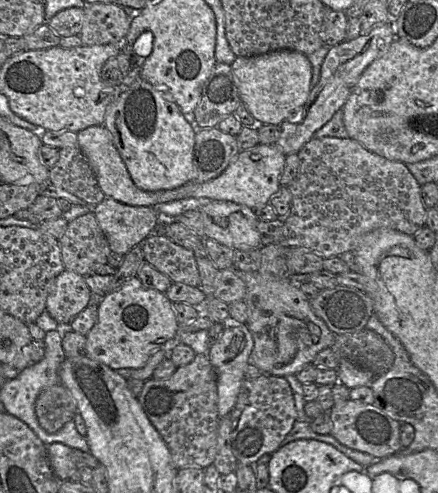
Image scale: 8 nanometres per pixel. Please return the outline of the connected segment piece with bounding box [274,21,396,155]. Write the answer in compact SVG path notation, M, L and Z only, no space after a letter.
M388 21L376 26L367 35L359 35L353 40L332 46L323 61L318 83L311 89L304 106L281 123L281 133L274 145L277 145L284 155L297 154L314 138L315 133L343 108L364 70L380 57L395 39L394 25Z

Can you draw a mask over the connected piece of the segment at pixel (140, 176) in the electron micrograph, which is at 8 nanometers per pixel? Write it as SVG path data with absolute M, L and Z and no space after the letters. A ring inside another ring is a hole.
M137 79L107 107L104 126L110 131L113 143L133 183L139 189L144 191L171 190L193 180L196 128L186 119L167 91L162 91L146 80Z

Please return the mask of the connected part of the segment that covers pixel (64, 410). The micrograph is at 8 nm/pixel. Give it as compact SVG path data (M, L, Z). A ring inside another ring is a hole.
M62 384L44 389L35 402L38 422L48 433L59 431L77 412L74 398Z

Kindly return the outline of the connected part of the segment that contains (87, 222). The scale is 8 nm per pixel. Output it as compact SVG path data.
M93 212L70 221L58 241L65 269L79 275L107 264L112 252Z

